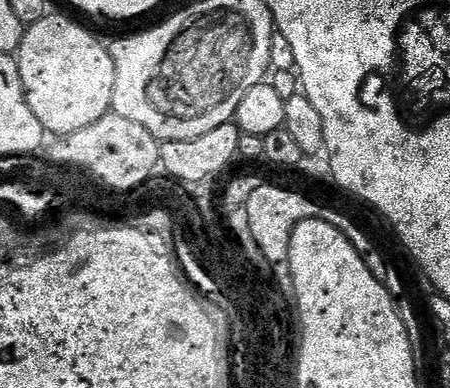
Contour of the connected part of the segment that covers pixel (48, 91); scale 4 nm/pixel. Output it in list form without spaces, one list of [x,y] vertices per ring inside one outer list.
[[[46,16],[24,29],[17,57],[29,108],[33,108],[48,135],[81,132],[81,128],[89,128],[89,124],[97,124],[101,116],[112,113],[115,65],[111,51],[85,27],[67,18]]]

